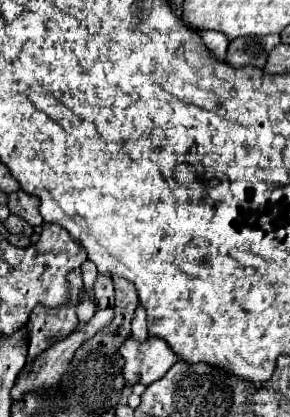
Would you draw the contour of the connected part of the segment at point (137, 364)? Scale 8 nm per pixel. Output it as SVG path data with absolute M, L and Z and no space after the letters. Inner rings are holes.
M128 337L120 345L118 355L124 359L122 377L126 385L150 385L164 377L166 371L178 361L176 353L160 337L150 337L142 343Z

